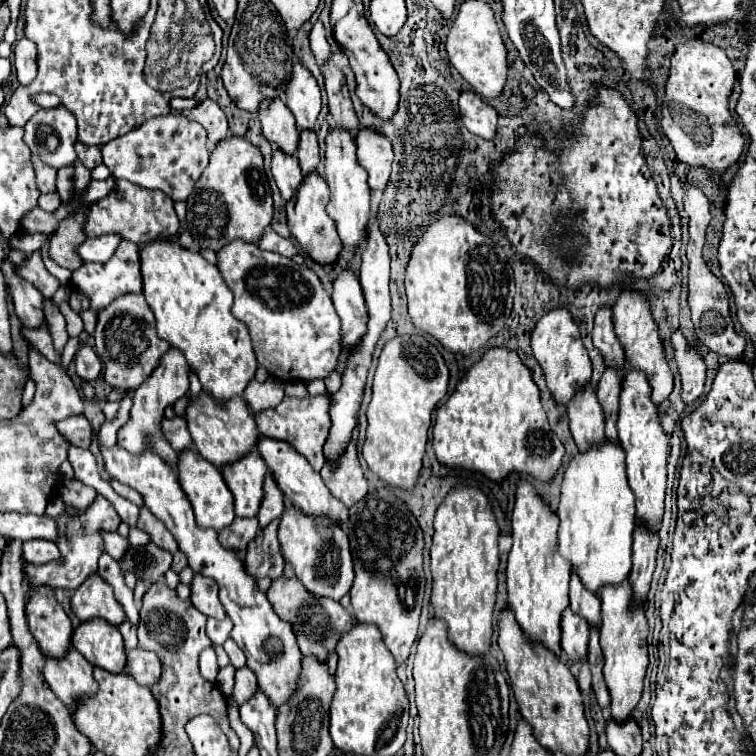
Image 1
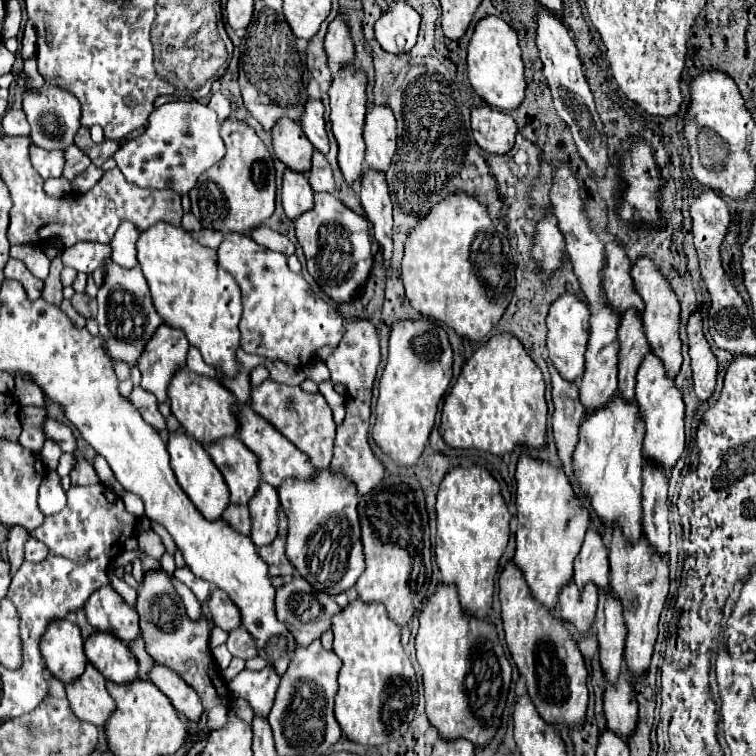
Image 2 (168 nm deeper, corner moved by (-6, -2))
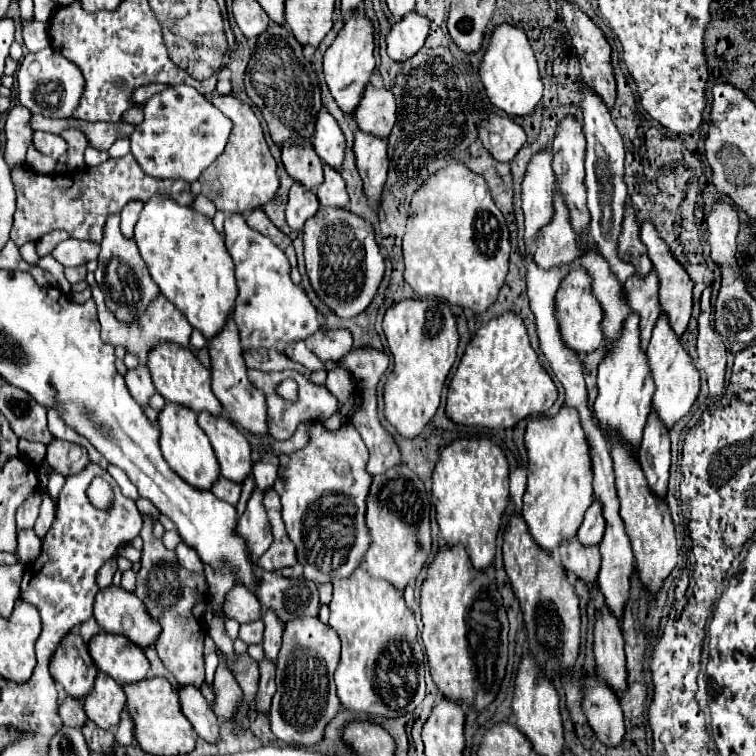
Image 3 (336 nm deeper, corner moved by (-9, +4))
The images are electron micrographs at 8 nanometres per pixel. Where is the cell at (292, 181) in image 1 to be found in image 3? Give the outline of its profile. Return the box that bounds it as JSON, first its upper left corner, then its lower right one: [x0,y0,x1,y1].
[285,181,319,231]

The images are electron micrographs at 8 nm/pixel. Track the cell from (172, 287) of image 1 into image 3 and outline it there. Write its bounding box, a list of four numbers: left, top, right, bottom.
[135,195,239,339]

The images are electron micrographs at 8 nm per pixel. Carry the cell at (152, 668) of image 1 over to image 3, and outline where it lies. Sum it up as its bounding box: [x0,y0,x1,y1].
[177,685,219,743]

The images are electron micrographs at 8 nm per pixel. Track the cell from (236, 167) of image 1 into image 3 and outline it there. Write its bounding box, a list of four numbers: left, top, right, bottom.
[201,93,279,215]

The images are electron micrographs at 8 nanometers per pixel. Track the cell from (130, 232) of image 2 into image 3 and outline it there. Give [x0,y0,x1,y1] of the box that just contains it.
[121,201,143,239]

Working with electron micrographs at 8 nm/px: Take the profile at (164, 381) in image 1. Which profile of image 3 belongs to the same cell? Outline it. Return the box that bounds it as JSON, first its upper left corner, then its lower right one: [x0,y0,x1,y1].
[91,286,193,365]

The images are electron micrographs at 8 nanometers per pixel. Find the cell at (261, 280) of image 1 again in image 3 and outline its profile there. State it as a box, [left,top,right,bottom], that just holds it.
[225,215,323,353]

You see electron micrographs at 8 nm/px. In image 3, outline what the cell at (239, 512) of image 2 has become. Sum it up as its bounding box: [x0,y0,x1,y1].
[211,477,241,505]

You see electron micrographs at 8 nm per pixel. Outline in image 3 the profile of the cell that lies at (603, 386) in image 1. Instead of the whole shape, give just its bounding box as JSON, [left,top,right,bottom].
[625,271,661,351]

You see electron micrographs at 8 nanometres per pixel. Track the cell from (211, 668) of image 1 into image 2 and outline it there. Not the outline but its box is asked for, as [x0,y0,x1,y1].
[212,645,232,669]

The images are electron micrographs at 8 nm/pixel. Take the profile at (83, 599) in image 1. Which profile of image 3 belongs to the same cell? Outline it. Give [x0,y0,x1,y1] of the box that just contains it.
[93,587,159,647]

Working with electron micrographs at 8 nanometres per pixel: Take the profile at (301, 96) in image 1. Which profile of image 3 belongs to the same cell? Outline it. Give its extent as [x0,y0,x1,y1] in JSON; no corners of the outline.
[313,107,345,169]

